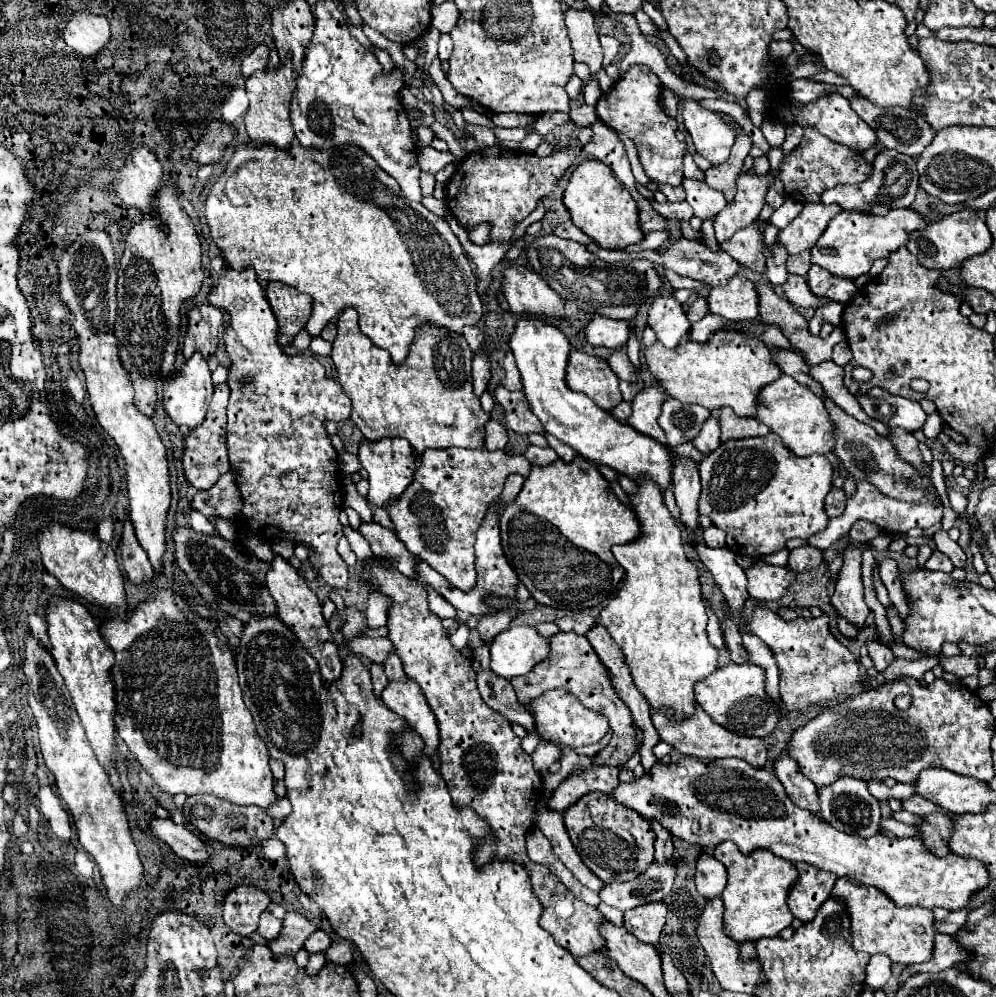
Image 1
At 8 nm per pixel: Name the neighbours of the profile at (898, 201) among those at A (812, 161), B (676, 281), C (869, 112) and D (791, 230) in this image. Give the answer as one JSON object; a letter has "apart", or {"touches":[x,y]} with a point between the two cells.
{"A":{"touches":[848,183]},"B":"apart","C":{"touches":[901,152]},"D":{"touches":[832,203]}}

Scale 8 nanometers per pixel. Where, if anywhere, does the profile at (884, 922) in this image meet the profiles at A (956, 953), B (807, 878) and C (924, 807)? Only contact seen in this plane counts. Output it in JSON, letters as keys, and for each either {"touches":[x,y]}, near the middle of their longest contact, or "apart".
{"A":{"touches":[931,954]},"B":{"touches":[832,887]},"C":"apart"}

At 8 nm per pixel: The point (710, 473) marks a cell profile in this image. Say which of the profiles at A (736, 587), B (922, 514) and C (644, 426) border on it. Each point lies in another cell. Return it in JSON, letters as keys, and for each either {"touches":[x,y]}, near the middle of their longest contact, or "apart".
{"A":{"touches":[731,549]},"B":{"touches":[820,531]},"C":"apart"}

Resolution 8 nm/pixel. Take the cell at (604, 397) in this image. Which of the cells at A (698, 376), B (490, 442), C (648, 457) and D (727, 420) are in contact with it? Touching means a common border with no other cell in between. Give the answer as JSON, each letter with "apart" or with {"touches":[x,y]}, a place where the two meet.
{"A":"apart","B":"apart","C":{"touches":[580,391]},"D":"apart"}

